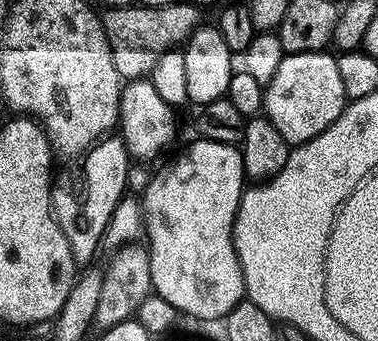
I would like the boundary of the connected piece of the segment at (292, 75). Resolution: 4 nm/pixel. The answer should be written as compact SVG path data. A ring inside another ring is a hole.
M304 51L297 54L284 54L275 75L265 87L264 114L281 133L288 144L306 143L323 129L330 127L345 110L347 96L343 89L343 79L339 74L336 56L329 51Z

